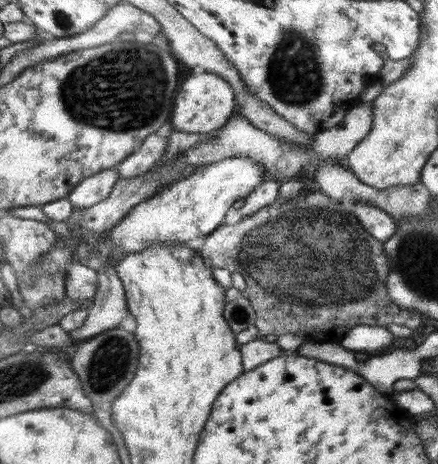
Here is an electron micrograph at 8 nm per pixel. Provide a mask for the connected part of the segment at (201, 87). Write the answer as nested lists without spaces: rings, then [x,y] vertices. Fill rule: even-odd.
[[[204,72],[201,75],[187,77],[181,85],[181,91],[175,97],[175,109],[170,117],[173,130],[185,133],[211,133],[223,128],[237,108],[233,88],[229,82],[213,74]]]

